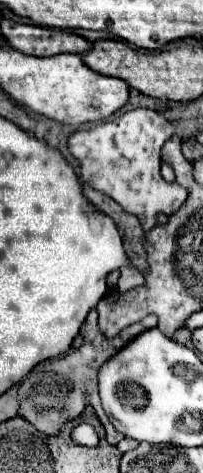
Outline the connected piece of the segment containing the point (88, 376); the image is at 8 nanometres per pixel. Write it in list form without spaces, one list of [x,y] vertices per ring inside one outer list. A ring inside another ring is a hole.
[[[91,311],[87,321],[81,327],[81,335],[85,337],[83,347],[71,349],[63,357],[47,359],[47,361],[39,363],[27,377],[23,377],[23,381],[19,385],[19,403],[21,403],[19,405],[19,415],[25,417],[31,425],[35,425],[39,431],[43,431],[47,435],[53,435],[53,433],[57,433],[61,429],[63,423],[75,419],[83,411],[85,403],[89,403],[95,409],[101,425],[105,427],[109,443],[117,445],[123,439],[123,433],[119,433],[111,425],[111,421],[107,419],[107,415],[105,415],[105,411],[101,407],[101,399],[99,399],[99,391],[97,391],[97,373],[99,373],[99,369],[101,369],[101,365],[105,361],[109,361],[113,355],[117,355],[121,351],[121,347],[125,347],[137,335],[141,335],[143,331],[149,331],[153,327],[157,327],[157,317],[149,315],[143,321],[131,325],[131,333],[121,333],[121,335],[117,335],[113,339],[107,339],[99,331],[97,311]]]

